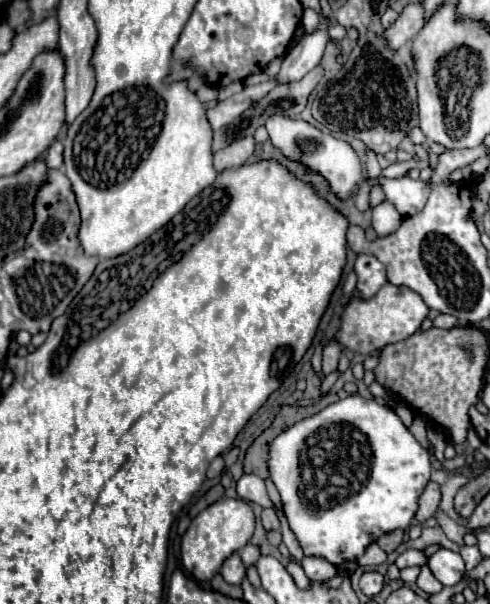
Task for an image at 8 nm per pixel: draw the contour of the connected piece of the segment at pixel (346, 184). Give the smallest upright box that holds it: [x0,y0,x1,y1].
[266,114,364,198]

